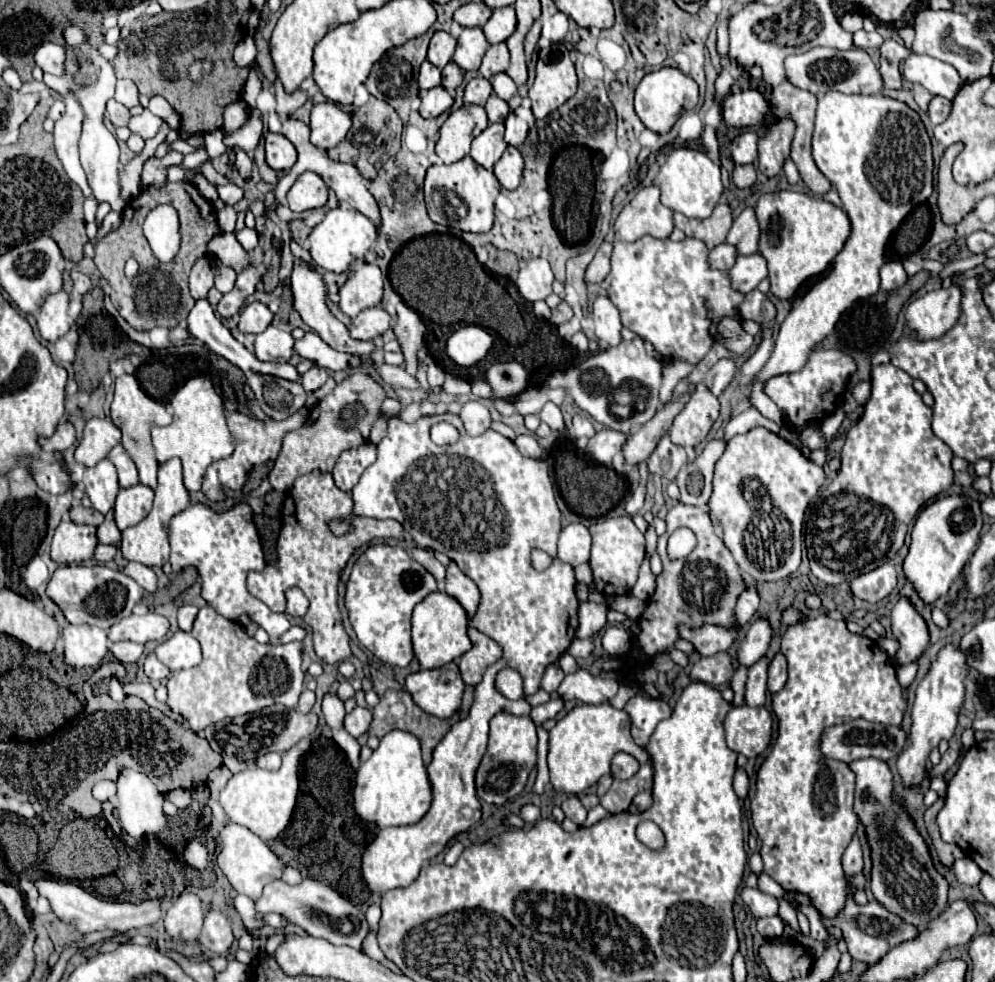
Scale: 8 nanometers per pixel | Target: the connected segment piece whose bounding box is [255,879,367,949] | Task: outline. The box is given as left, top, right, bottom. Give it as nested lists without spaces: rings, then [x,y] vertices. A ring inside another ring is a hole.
[[[277,879],[277,881],[269,883],[269,885],[263,889],[261,897],[255,901],[255,909],[257,909],[257,913],[269,913],[269,911],[279,913],[285,923],[299,925],[299,927],[305,929],[311,937],[327,939],[327,941],[331,941],[333,945],[349,945],[349,947],[353,947],[353,949],[361,949],[361,943],[363,943],[363,939],[365,939],[365,933],[367,933],[365,915],[363,915],[355,905],[351,905],[345,897],[341,897],[335,889],[331,889],[329,885],[323,885],[323,883],[315,881],[315,879],[303,879],[303,881],[297,883],[297,885],[289,885],[289,883],[281,881],[281,879]],[[321,913],[327,915],[327,917],[331,917],[331,919],[349,917],[349,919],[355,923],[355,927],[353,927],[353,931],[351,931],[349,935],[343,935],[343,933],[331,929],[329,925],[325,925],[325,923],[321,921],[321,917],[319,917]]]

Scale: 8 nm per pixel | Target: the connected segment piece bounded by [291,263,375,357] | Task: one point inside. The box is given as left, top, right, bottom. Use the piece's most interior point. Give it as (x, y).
(309, 289)

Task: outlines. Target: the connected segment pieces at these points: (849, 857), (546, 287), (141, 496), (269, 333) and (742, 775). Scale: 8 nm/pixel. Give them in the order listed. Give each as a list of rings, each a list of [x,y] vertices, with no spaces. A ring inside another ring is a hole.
[[[853,835],[845,855],[843,855],[843,869],[847,875],[855,875],[863,869],[863,851],[861,851],[861,843],[859,837]]]
[[[531,259],[527,261],[521,269],[519,269],[519,277],[517,277],[517,291],[523,299],[527,301],[539,301],[545,299],[547,295],[553,293],[551,285],[553,285],[555,277],[553,271],[549,267],[549,263],[545,259]]]
[[[135,485],[135,487],[127,487],[121,489],[115,501],[115,521],[117,527],[123,531],[135,523],[139,523],[141,519],[147,517],[147,513],[151,511],[153,505],[153,489],[145,487],[145,485]]]
[[[269,325],[255,337],[255,357],[259,361],[289,361],[293,355],[293,335]]]
[[[737,769],[734,779],[733,788],[735,793],[737,793],[741,799],[745,799],[745,797],[747,797],[747,791],[749,791],[749,778],[747,773],[745,773],[745,769]]]

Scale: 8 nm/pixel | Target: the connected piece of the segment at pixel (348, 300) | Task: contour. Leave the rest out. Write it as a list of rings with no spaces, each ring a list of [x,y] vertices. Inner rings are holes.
[[[365,263],[355,269],[339,289],[339,307],[345,315],[355,317],[367,307],[375,307],[383,299],[383,275],[377,265]]]

